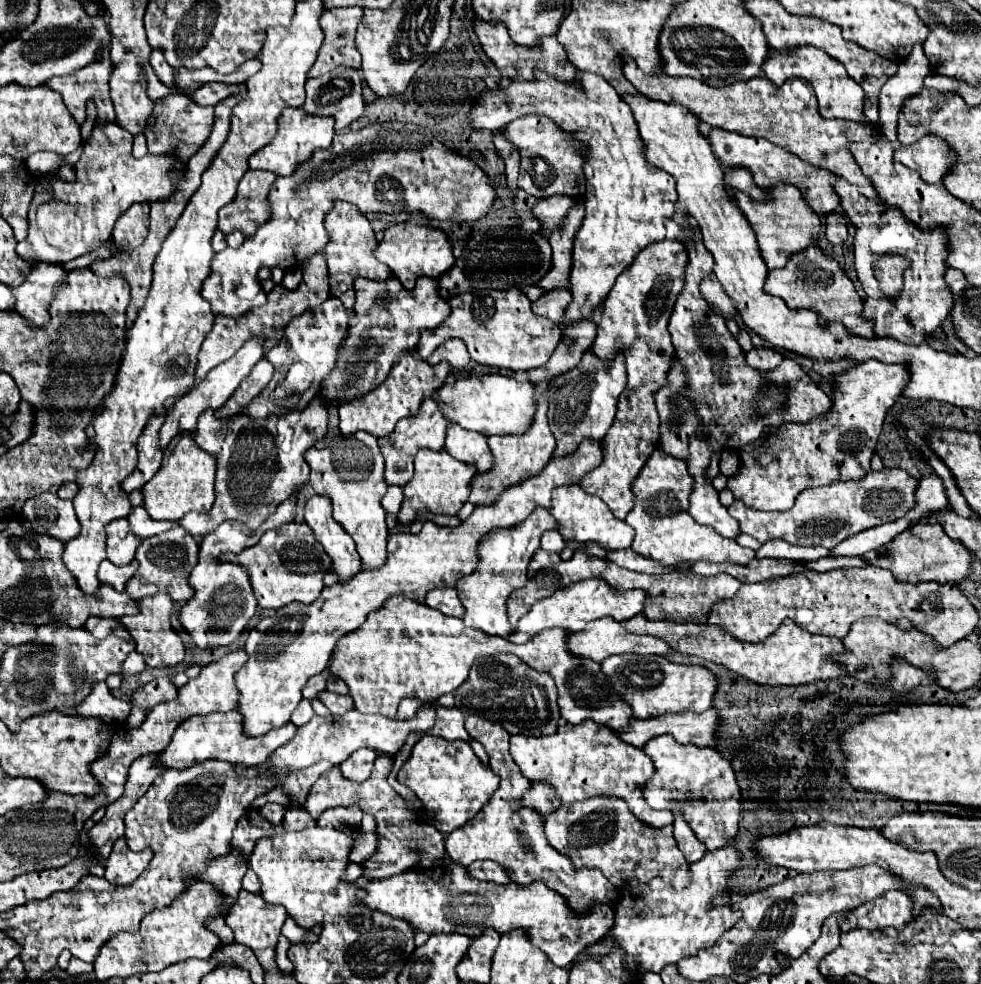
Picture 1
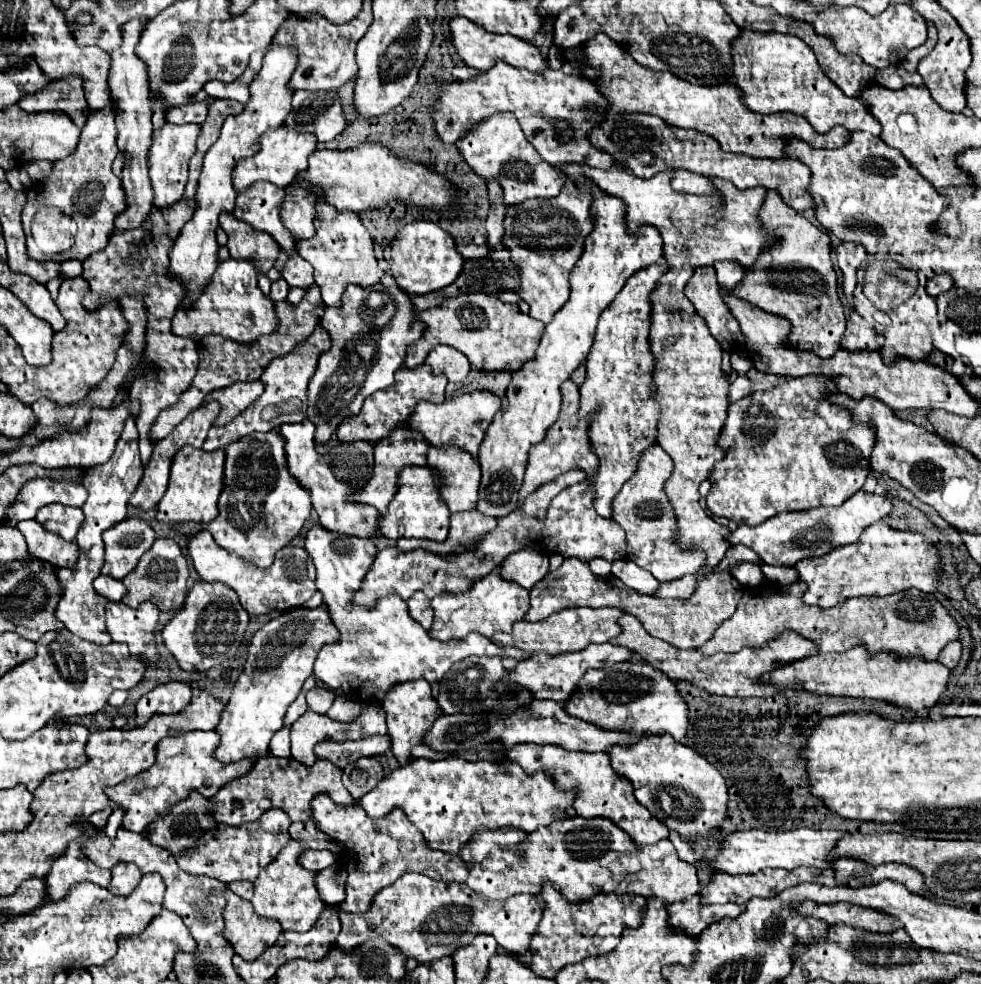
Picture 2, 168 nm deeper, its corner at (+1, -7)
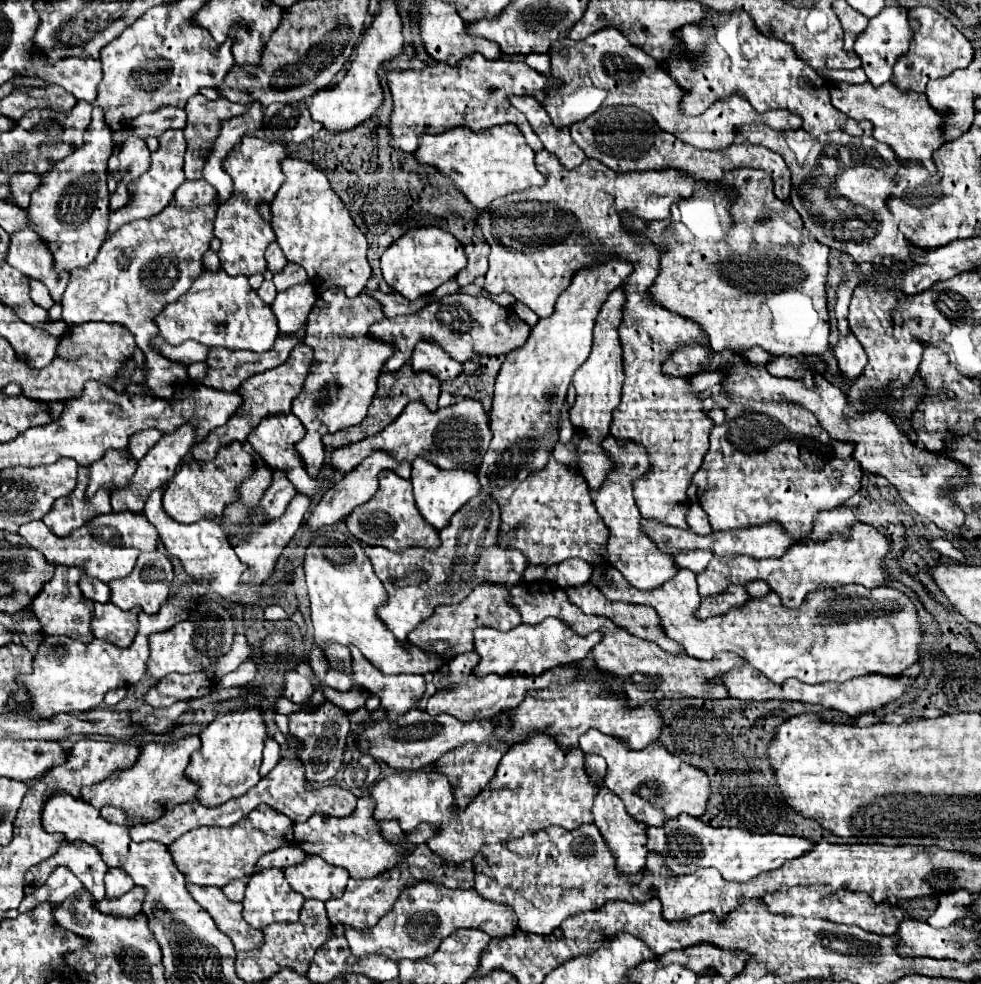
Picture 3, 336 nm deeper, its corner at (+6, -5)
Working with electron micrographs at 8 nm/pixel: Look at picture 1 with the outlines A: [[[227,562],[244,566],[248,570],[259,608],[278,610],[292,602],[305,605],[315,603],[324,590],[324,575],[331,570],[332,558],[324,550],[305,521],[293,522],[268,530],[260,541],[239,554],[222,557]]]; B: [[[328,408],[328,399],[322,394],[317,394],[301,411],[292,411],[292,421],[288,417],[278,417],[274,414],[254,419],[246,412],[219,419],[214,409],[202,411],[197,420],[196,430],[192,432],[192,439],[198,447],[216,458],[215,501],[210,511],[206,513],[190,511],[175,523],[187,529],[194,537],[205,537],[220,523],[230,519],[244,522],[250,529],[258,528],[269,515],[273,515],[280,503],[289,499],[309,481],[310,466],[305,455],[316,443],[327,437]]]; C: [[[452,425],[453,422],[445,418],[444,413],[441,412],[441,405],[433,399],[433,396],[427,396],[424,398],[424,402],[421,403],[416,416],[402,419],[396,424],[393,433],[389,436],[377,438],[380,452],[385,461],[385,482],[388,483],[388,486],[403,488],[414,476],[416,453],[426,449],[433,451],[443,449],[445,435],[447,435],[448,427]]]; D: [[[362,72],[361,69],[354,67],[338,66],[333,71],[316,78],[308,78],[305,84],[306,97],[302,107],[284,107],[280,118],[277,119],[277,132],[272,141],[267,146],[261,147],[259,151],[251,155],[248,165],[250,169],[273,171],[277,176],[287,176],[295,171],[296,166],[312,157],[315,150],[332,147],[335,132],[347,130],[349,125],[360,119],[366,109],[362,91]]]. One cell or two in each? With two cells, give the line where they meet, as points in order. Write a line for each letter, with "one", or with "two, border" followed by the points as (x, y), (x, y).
A: one
B: one
C: one
D: two, border (301, 107), (309, 114), (329, 115), (334, 120), (333, 126), (335, 131)

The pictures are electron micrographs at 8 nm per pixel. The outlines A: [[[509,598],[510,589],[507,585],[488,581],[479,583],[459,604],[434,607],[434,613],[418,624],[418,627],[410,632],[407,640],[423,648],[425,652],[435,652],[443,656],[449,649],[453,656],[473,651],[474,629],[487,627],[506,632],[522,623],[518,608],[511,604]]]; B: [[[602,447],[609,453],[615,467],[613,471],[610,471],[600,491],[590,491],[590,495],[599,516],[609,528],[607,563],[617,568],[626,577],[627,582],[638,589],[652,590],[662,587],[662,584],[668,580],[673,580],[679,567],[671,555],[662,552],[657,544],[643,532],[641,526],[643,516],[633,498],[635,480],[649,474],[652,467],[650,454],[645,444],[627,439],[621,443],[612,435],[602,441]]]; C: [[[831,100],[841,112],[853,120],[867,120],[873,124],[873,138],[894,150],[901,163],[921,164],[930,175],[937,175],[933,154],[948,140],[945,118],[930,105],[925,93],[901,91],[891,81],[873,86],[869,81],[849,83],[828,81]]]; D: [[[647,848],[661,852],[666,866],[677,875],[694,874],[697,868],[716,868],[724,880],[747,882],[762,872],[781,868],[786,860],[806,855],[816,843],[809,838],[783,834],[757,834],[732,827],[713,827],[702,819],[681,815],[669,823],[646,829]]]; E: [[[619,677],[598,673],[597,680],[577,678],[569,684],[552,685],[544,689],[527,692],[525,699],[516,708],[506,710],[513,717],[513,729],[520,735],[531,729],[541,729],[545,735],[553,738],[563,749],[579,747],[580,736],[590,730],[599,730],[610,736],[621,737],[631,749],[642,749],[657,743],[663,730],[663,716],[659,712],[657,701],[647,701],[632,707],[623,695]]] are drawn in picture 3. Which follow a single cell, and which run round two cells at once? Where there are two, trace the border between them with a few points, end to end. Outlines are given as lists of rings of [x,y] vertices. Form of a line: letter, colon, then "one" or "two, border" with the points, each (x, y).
A: one
B: one
C: one
D: one
E: one

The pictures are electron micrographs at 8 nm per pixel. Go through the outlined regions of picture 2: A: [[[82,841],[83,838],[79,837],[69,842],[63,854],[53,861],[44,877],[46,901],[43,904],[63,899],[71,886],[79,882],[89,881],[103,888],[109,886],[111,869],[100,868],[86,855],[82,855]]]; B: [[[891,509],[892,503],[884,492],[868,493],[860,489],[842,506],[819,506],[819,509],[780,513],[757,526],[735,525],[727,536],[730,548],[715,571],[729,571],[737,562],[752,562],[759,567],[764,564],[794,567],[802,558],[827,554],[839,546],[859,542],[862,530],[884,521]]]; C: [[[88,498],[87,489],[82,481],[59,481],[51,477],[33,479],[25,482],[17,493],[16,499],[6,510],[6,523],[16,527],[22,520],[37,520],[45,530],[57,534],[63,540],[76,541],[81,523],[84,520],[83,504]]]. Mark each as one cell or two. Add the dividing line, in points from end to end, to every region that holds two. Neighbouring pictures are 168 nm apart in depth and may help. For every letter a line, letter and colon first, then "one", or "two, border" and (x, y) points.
A: one
B: two, border (730, 546), (738, 544), (747, 545), (764, 563)
C: two, border (81, 507), (51, 502), (43, 505), (36, 512), (35, 518)

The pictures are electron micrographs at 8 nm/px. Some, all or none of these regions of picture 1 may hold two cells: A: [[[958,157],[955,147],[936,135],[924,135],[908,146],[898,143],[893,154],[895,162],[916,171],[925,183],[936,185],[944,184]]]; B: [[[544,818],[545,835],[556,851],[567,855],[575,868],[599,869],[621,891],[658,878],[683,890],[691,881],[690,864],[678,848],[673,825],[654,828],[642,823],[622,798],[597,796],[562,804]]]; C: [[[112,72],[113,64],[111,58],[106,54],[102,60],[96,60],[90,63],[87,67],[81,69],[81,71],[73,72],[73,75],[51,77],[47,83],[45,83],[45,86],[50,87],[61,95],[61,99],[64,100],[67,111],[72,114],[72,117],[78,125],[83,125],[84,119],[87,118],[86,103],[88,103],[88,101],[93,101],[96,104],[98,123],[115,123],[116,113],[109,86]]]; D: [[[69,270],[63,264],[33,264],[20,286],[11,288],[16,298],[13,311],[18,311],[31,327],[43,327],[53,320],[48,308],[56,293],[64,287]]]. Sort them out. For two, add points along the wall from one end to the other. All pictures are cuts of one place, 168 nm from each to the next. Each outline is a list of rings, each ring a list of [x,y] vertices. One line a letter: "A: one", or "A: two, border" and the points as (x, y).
A: one
B: one
C: one
D: one

